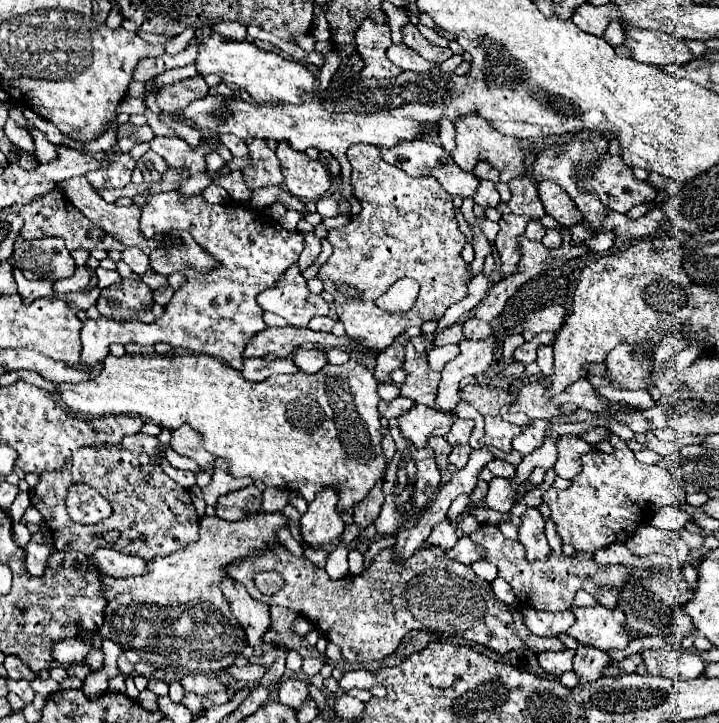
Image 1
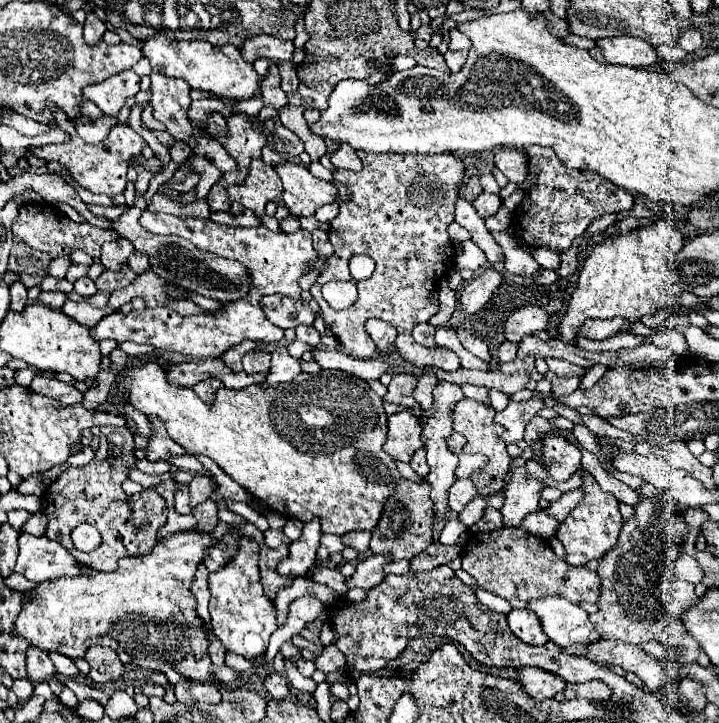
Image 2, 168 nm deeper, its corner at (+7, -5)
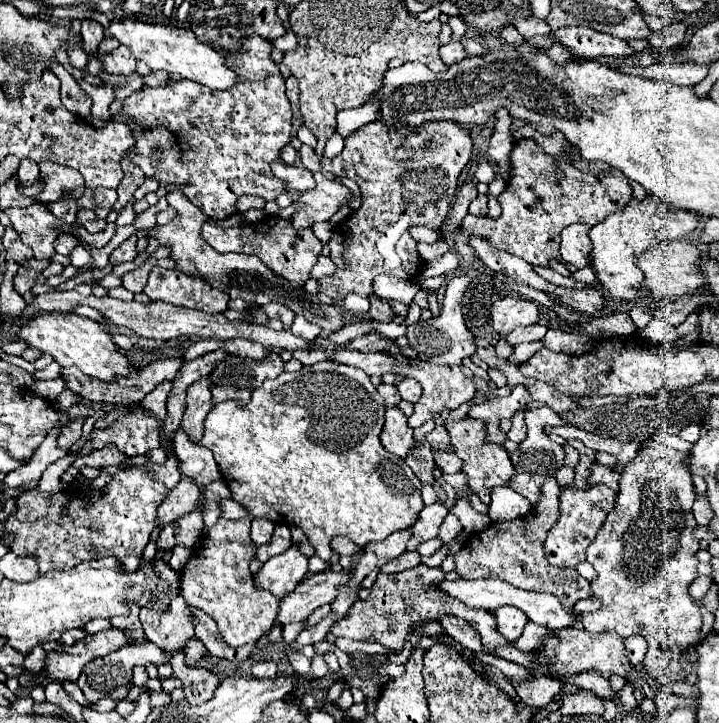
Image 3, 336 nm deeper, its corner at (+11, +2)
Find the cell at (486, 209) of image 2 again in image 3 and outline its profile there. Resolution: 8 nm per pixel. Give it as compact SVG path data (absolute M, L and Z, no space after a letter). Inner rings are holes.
M477 195L469 205L469 213L485 217L487 215L487 195Z

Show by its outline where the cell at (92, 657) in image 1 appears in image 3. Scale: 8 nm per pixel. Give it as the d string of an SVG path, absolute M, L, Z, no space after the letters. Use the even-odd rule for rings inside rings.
M37 645L37 647L33 647L31 651L29 651L29 655L25 657L25 661L23 661L23 665L25 665L25 669L27 671L33 671L33 673L37 673L41 667L43 667L43 663L45 663L45 657L47 657L47 653Z

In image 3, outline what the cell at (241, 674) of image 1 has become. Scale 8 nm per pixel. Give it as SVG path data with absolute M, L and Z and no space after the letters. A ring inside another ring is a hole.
M145 641L141 645L131 645L131 647L123 647L115 653L109 653L105 657L99 657L97 661L91 661L89 665L85 665L85 669L81 669L81 675L77 679L77 685L79 689L85 693L85 699L89 699L91 703L97 703L99 699L113 699L113 701L123 701L126 699L126 695L133 685L131 682L131 669L135 665L143 665L147 667L149 663L155 663L155 665L161 665L161 663L167 663L169 657L163 655L163 651L151 643L151 641Z

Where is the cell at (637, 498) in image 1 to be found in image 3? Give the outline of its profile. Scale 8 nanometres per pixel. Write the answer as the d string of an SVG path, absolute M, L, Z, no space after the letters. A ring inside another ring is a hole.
M595 485L587 491L571 491L563 489L561 493L561 515L557 525L549 531L545 541L545 555L547 561L555 567L575 567L577 563L585 561L585 549L595 541L597 531L605 523L609 511L613 509L613 503L617 499L617 493L605 485Z

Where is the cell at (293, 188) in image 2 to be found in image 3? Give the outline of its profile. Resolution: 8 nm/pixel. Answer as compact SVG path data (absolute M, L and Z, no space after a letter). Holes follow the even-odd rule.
M313 173L313 177L317 187L301 195L305 209L291 217L291 225L295 229L309 229L317 221L329 221L343 205L351 203L353 199L353 193L339 181L327 179L321 173Z

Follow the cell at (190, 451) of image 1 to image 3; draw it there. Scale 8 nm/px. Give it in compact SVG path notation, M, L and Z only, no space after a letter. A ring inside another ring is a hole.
M135 407L135 411L119 417L105 429L95 427L91 431L91 443L95 449L101 449L105 445L115 445L127 457L143 455L145 451L159 447L159 441L161 435L157 419L145 415L141 407Z

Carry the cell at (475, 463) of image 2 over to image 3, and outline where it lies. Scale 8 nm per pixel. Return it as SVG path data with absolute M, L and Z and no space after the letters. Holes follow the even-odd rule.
M435 451L435 465L443 473L457 473L461 469L461 459L455 453L445 453L445 451Z

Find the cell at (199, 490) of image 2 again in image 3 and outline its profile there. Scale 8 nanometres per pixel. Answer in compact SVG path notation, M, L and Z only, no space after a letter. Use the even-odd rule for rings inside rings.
M183 477L177 483L177 487L167 493L165 503L161 503L161 509L157 509L157 527L163 529L175 519L191 513L199 505L199 499L201 499L199 487L187 477Z

